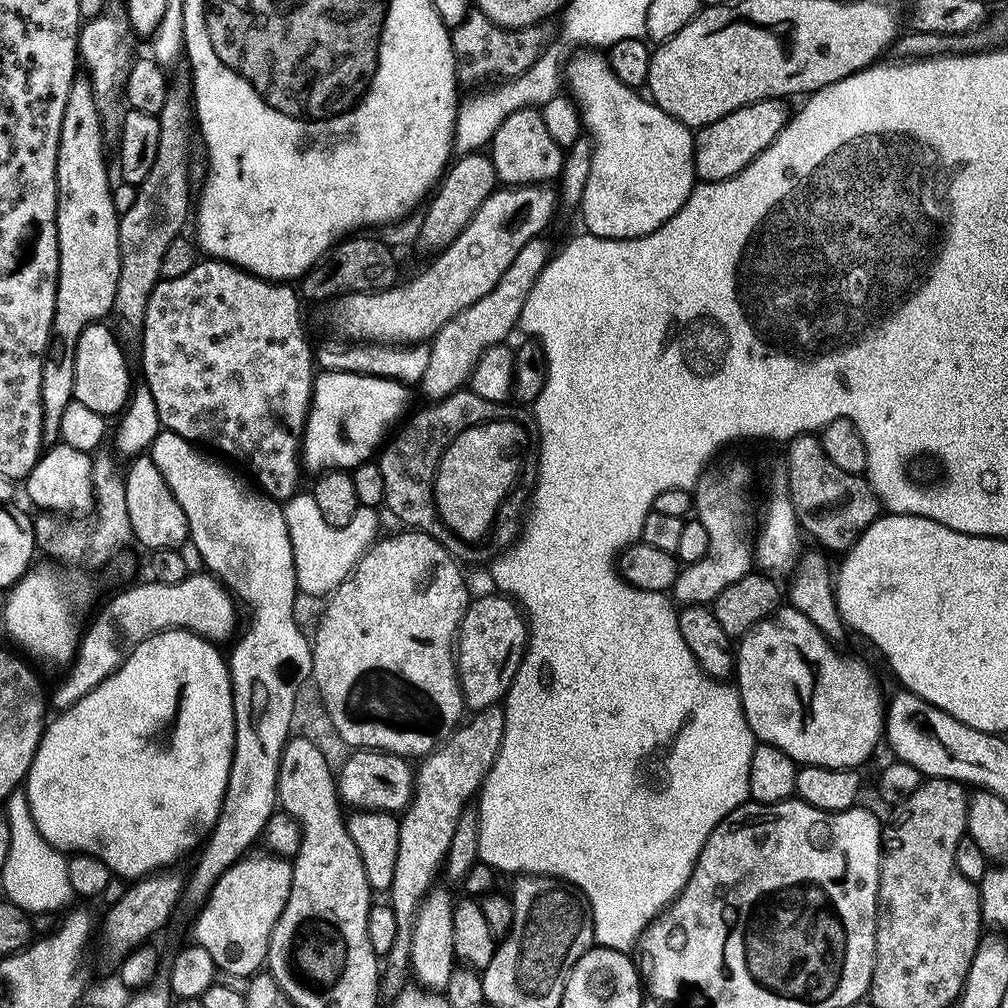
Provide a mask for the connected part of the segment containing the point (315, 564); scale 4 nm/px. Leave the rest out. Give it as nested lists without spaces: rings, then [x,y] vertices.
[[[293,498],[283,501],[282,504],[297,577],[312,576],[319,568],[324,568],[328,564],[329,589],[334,590],[347,576],[351,576],[356,563],[377,539],[376,531],[380,528],[381,513],[377,509],[361,506],[354,514],[354,518],[346,522],[346,526],[328,526],[326,518],[322,518],[321,512],[318,511],[318,502],[310,498],[300,499]]]

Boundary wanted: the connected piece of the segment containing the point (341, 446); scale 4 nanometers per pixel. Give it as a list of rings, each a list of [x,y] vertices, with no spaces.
[[[321,371],[313,379],[312,402],[301,440],[301,461],[312,474],[351,470],[367,463],[408,400],[409,389],[396,380],[346,371]]]

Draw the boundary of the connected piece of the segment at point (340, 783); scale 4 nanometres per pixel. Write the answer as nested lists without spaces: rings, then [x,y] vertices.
[[[376,749],[353,751],[337,773],[337,792],[341,801],[352,804],[352,808],[363,811],[384,811],[393,814],[405,811],[412,801],[415,773],[405,757]]]

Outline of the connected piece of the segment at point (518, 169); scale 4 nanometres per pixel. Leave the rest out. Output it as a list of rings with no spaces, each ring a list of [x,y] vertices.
[[[533,106],[530,108],[519,108],[494,130],[494,138],[490,145],[490,155],[496,167],[496,179],[501,185],[511,186],[513,184],[546,184],[555,181],[562,170],[565,149],[558,146],[558,142],[546,130],[546,122],[542,118],[540,108]]]

